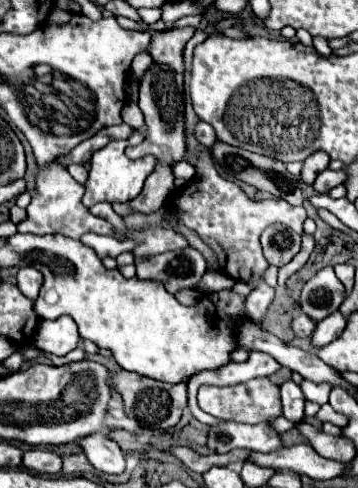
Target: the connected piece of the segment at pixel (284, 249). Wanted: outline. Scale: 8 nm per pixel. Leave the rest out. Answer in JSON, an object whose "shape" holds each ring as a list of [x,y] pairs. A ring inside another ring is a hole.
{"shape":[[[271,225],[261,235],[263,255],[269,265],[283,267],[287,265],[301,249],[301,235],[289,231],[285,225]]]}

